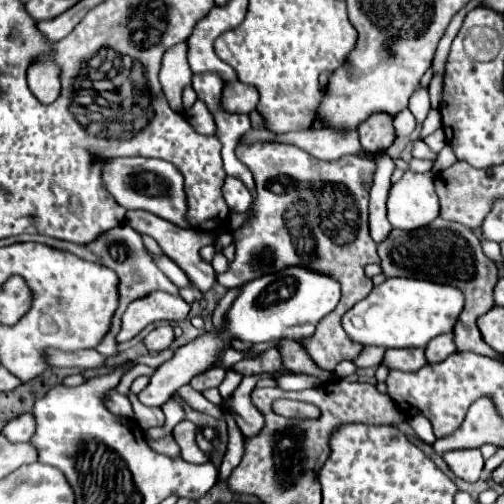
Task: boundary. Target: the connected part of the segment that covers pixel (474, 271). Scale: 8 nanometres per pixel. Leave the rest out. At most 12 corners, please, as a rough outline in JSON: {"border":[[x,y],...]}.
{"border":[[467,225],[393,229],[385,277],[459,287],[457,349],[503,361],[477,319],[495,305],[497,263]]}

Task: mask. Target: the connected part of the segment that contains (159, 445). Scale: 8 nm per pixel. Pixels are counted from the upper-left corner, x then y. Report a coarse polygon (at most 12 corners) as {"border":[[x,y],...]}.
{"border":[[171,435],[149,441],[155,451],[179,457],[179,445]]}

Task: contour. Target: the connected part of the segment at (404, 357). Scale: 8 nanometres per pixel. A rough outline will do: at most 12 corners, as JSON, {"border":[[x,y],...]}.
{"border":[[387,349],[389,369],[419,371],[425,349]]}

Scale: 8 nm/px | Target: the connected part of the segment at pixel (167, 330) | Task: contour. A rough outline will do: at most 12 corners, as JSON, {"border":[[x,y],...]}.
{"border":[[161,325],[145,337],[149,351],[173,343],[173,327]]}

